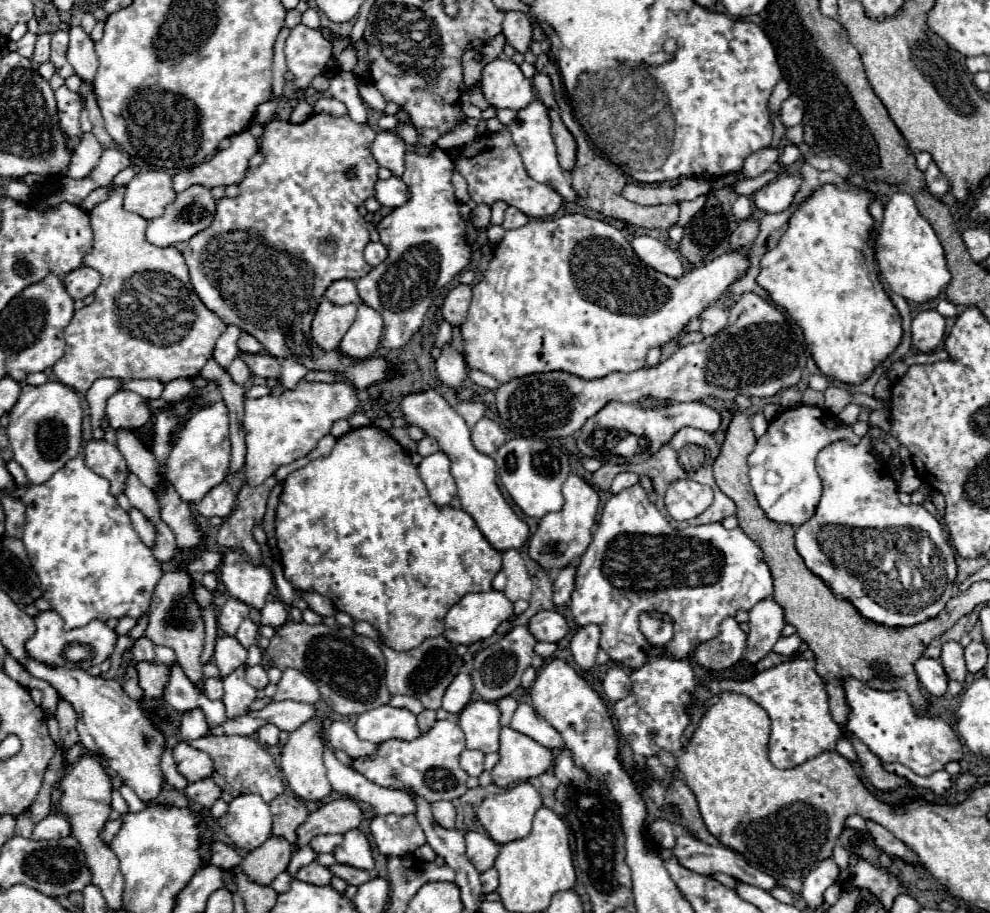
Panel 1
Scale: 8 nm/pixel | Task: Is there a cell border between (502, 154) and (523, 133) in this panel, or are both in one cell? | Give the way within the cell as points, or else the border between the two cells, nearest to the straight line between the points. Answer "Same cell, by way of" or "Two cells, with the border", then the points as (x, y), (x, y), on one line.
Two cells, with the border (506, 129), (511, 133), (514, 146), (517, 147), (521, 155), (527, 174), (534, 181), (548, 186)

